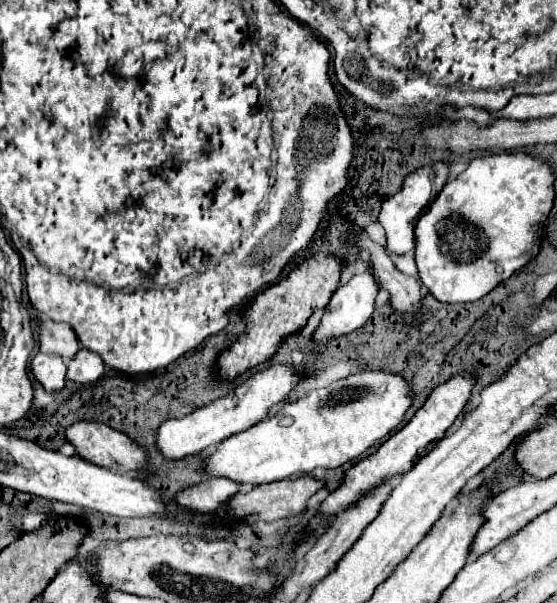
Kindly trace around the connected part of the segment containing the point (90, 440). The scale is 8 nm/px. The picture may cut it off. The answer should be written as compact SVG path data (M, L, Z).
M78 421L66 429L66 441L74 445L76 455L92 461L94 465L100 465L102 469L114 471L114 473L134 473L144 465L144 449L130 441L122 431L112 429L106 423L96 421Z

